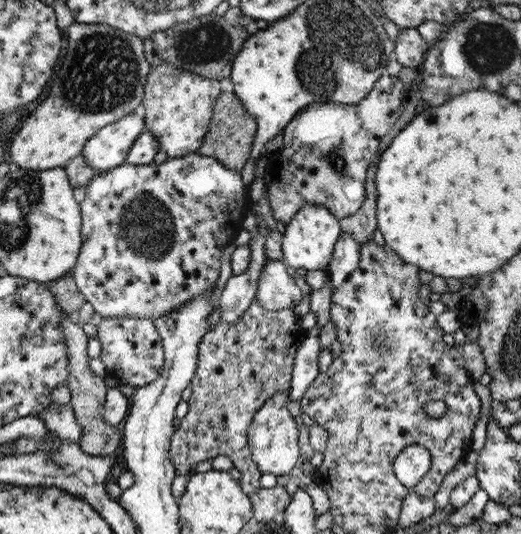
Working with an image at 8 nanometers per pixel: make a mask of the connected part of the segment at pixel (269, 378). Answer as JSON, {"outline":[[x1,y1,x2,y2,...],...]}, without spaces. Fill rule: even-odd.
{"outline":[[256,301,244,312,244,315,232,325,215,325,204,334,199,346,200,362,192,380,192,394,189,398,187,414,179,422,171,442,171,459,176,465,176,474,193,475,196,464,211,460,216,456,228,456,234,467,241,472,241,484,245,493,251,494,260,489,263,473,253,460,248,447,248,430,254,414,272,398,277,391,287,391,290,386,293,364,297,349,307,338,309,330,300,325,300,319,293,315,294,308,272,311,259,306]]}

